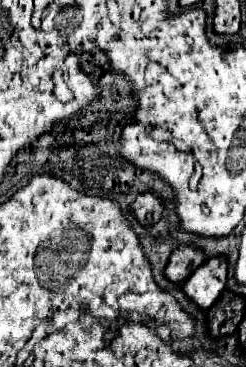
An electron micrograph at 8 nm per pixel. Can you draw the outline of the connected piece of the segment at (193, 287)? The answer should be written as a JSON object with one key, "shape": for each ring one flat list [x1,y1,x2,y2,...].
{"shape":[[223,256,211,258,199,266,187,282,183,282,185,296,201,310,207,310,221,296,227,280,227,260]]}

